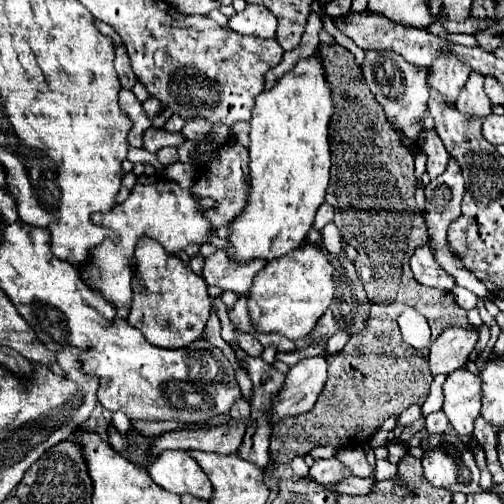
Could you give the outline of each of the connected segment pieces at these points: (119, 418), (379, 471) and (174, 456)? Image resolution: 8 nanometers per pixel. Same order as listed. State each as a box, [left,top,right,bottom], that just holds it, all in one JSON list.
[[111,412,129,436],[375,460,397,480],[147,450,211,500]]

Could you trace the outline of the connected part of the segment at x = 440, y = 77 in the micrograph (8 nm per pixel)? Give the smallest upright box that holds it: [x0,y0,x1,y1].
[427,54,471,108]

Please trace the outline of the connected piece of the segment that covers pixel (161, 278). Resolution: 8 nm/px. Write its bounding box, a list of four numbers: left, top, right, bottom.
[127,238,211,348]

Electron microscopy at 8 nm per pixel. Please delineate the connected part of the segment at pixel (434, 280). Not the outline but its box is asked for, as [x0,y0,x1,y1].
[411,246,457,292]

